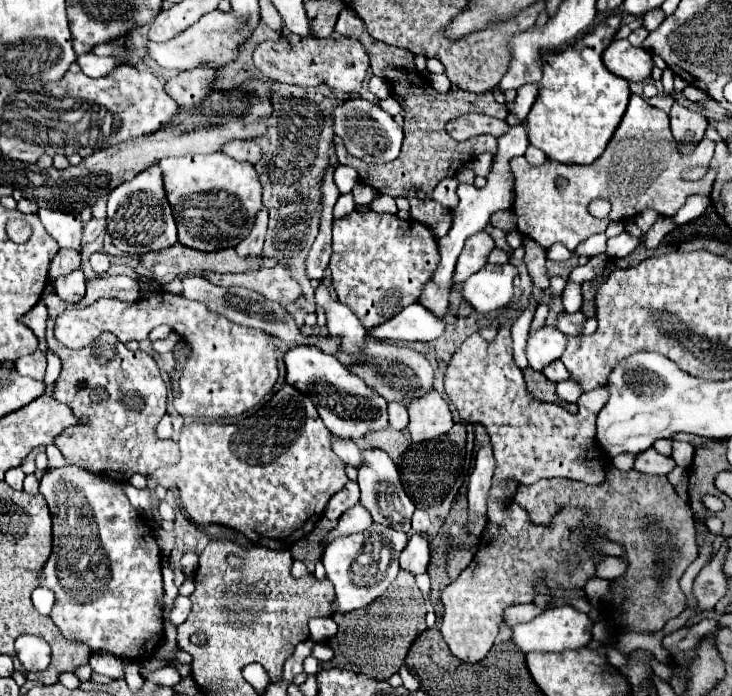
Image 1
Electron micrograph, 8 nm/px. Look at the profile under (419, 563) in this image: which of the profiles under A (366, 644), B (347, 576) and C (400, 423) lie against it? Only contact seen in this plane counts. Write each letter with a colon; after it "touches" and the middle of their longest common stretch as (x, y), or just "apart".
A: touches (408, 571)
B: touches (400, 555)
C: apart

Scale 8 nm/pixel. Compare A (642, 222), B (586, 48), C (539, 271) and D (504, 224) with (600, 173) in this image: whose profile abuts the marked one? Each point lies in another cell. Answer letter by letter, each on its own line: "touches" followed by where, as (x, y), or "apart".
A: touches (647, 209)
B: touches (605, 146)
C: touches (536, 242)
D: touches (516, 217)

